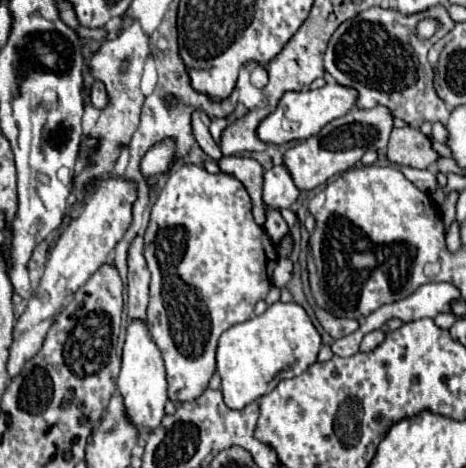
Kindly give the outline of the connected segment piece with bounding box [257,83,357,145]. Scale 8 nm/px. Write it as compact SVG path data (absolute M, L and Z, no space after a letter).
M327 83L315 91L289 91L281 97L277 109L269 113L257 127L257 137L263 143L285 145L289 141L303 141L311 135L317 135L327 123L337 117L343 117L357 101L357 91L343 87L339 83Z

